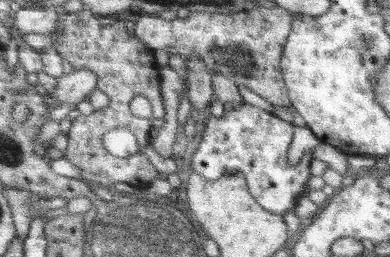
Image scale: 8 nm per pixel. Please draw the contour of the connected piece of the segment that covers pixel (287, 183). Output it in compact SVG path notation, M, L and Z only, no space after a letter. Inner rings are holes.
M243 104L229 112L225 111L221 118L215 118L213 115L208 118L205 132L203 132L203 140L191 159L191 168L209 181L217 181L223 174L243 172L246 182L249 184L250 193L258 204L268 212L283 215L297 204L297 200L301 198L305 184L309 180L311 153L305 154L298 164L291 164L287 159L288 148L292 144L293 136L294 125L291 122L275 118L275 115L269 114L260 107Z

